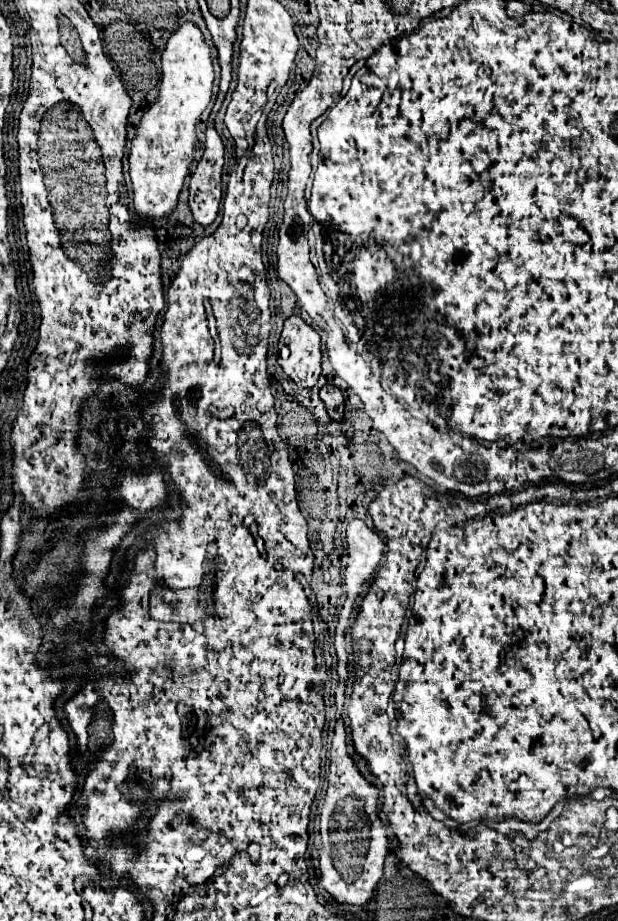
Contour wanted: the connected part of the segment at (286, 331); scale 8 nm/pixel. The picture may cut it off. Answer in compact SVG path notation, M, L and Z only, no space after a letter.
M293 315L285 321L279 339L279 349L281 369L299 387L315 387L321 375L319 333L313 327L309 327L299 315Z

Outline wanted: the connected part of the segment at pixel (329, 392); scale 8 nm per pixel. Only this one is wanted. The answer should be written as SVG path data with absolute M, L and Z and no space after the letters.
M325 385L321 389L321 401L333 421L343 421L343 393L335 385Z

